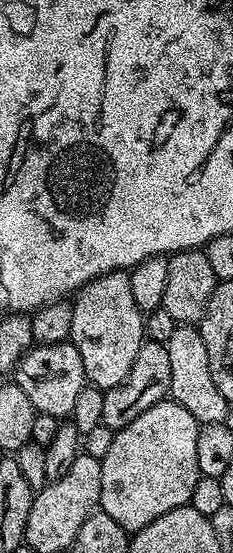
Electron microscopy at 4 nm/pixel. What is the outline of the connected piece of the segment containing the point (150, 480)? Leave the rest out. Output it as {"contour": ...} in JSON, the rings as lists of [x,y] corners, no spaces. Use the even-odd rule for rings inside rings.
{"contour":[[[166,397],[161,402],[151,405],[147,413],[139,413],[131,425],[122,431],[113,432],[111,449],[100,459],[103,481],[101,482],[100,510],[111,517],[111,521],[119,521],[119,525],[127,532],[142,531],[151,521],[163,517],[163,513],[171,513],[171,509],[186,506],[195,493],[195,485],[202,473],[199,461],[195,457],[195,441],[199,424],[183,405],[174,403],[172,398]]]}

